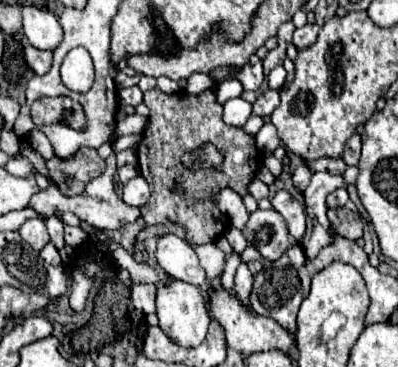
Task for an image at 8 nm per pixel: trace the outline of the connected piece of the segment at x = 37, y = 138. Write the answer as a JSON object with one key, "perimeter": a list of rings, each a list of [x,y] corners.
{"perimeter":[[[37,129],[30,134],[30,143],[34,150],[37,150],[45,160],[49,160],[54,156],[52,145],[48,138]]]}

